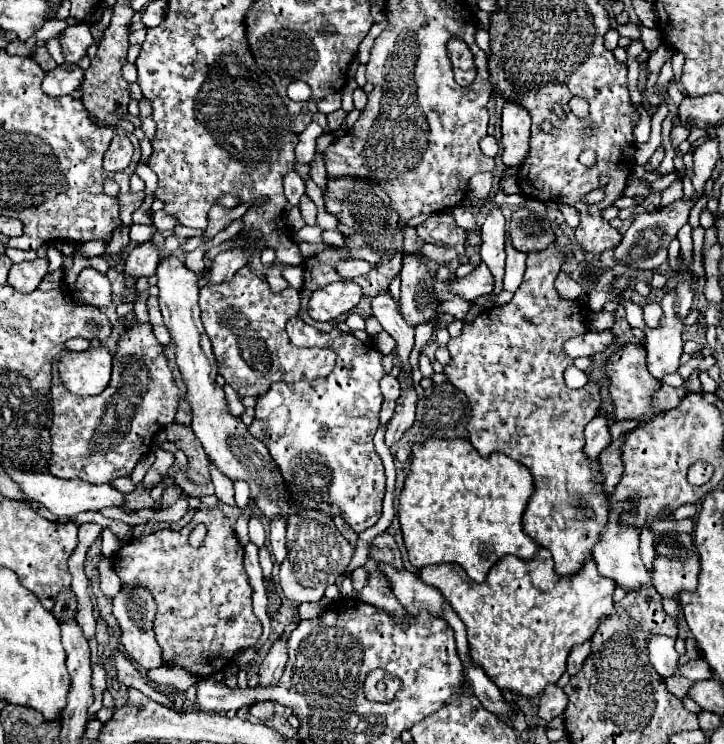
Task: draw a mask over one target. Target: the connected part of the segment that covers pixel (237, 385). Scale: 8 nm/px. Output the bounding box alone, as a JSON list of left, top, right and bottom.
[200,268,336,398]

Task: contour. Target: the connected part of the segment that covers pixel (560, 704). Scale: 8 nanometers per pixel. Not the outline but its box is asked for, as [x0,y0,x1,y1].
[538,684,568,724]

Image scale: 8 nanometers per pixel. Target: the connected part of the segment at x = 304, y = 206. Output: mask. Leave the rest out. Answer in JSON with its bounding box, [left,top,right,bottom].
[298,194,318,226]

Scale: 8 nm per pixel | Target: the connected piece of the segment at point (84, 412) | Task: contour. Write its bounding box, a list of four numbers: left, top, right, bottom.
[48,322,178,484]

